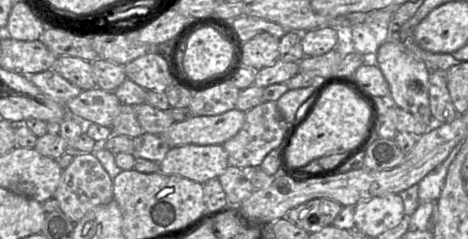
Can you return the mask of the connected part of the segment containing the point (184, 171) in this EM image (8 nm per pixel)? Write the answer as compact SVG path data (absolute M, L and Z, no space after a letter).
M187 144L171 147L159 162L159 171L204 184L218 178L228 166L227 153L222 145Z

